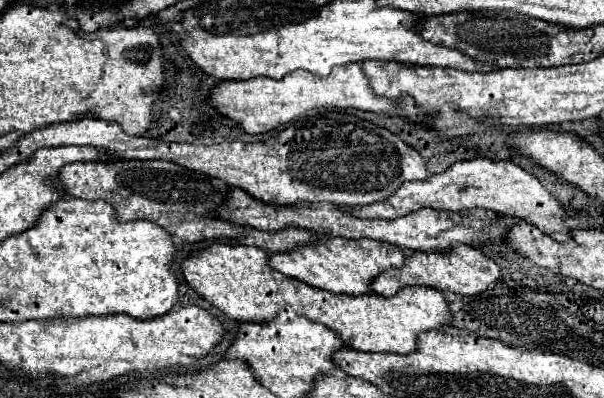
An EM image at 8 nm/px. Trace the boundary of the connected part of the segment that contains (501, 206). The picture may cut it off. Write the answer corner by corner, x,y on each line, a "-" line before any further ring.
474,158
466,162
456,162
442,174
434,174
428,180
422,182
404,182
388,200
376,202
370,206
358,206
352,208
352,214
358,218
400,218
406,214
412,214
422,208
434,208
434,210
474,210
474,208
486,208
494,210
504,216
522,218
540,230
546,230
546,234
554,232
568,232
568,214
560,200
556,200
534,174
528,174
520,166
516,166
510,160
490,160
490,158

